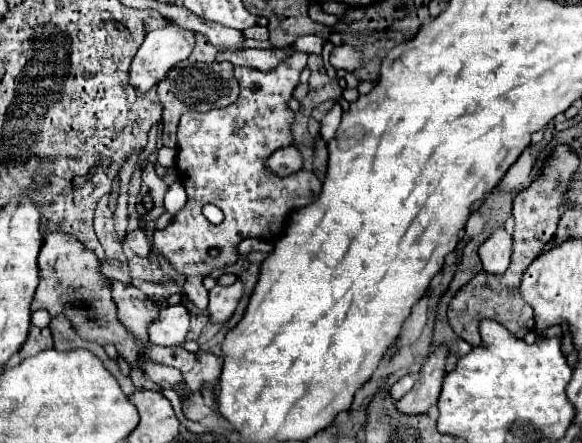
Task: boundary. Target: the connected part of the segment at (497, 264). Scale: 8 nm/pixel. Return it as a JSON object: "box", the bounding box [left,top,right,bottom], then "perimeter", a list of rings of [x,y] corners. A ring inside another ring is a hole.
{"box":[478,225,512,273],"perimeter":[[[500,225],[478,247],[478,255],[486,273],[506,273],[512,257],[512,243],[512,235],[506,231],[506,227]]]}

